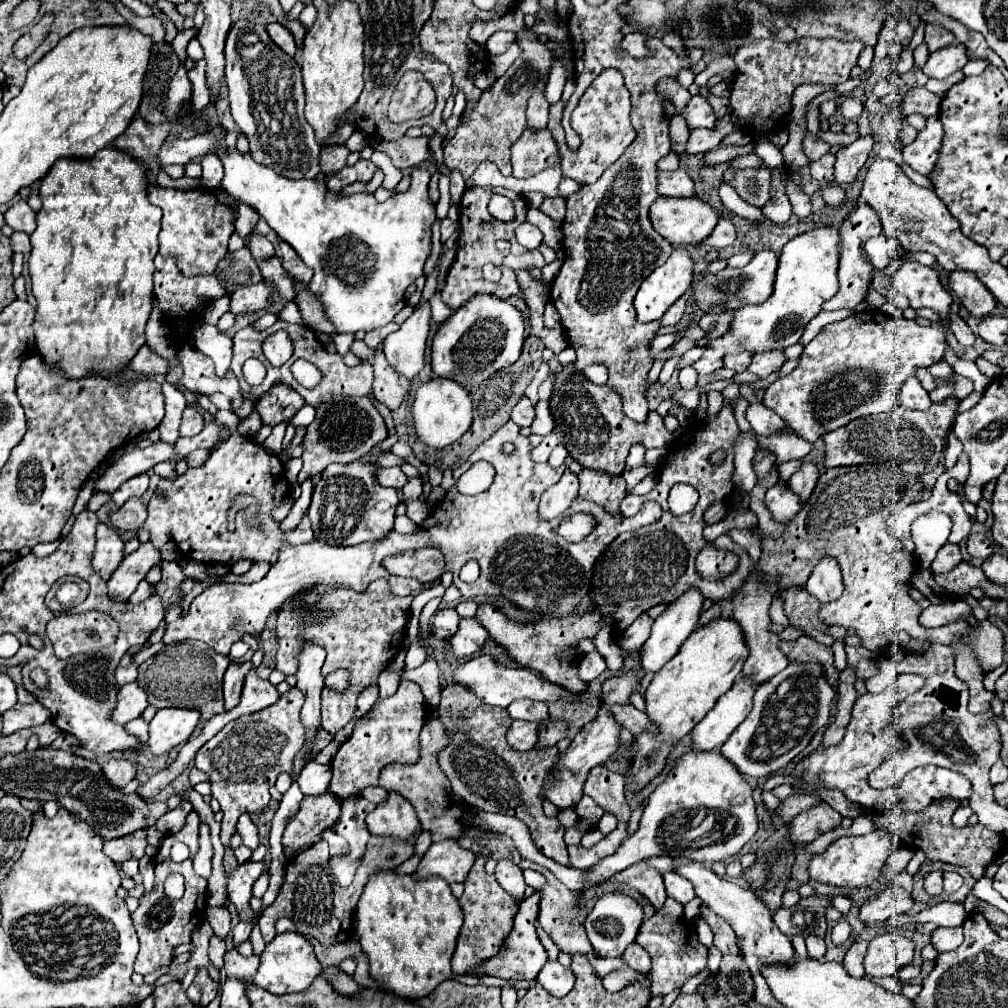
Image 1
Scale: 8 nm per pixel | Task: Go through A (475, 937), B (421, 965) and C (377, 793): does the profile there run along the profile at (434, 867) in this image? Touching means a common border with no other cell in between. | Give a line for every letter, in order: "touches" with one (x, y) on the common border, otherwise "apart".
A: touches (471, 867)
B: touches (430, 877)
C: apart

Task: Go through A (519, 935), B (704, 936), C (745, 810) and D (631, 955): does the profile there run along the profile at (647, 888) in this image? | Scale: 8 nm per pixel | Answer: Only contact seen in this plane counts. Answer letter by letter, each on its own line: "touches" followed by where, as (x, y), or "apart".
A: apart
B: apart
C: touches (624, 869)
D: apart

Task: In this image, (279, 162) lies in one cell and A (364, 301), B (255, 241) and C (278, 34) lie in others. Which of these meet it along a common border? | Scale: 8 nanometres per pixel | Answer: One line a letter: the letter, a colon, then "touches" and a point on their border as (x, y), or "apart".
A: touches (276, 171)
B: apart
C: touches (278, 45)

